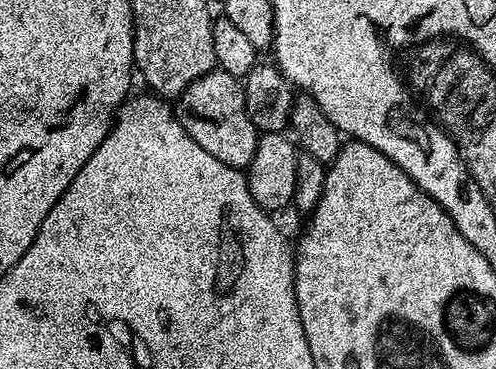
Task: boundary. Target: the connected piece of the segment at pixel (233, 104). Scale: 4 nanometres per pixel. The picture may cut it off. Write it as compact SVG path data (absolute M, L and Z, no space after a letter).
M220 68L199 76L199 80L191 83L176 99L175 113L187 136L191 136L199 148L211 152L215 160L223 160L223 164L228 166L249 167L255 156L259 131L248 118L242 79Z

